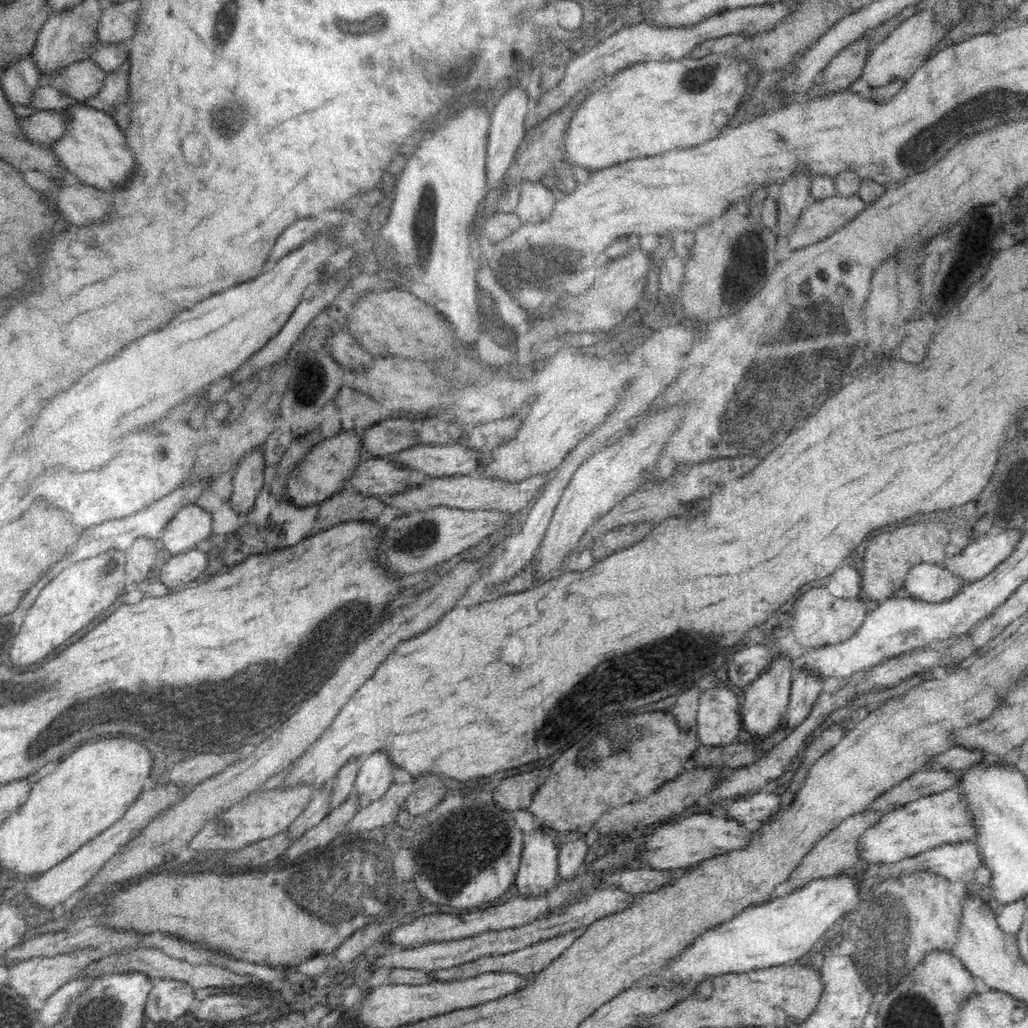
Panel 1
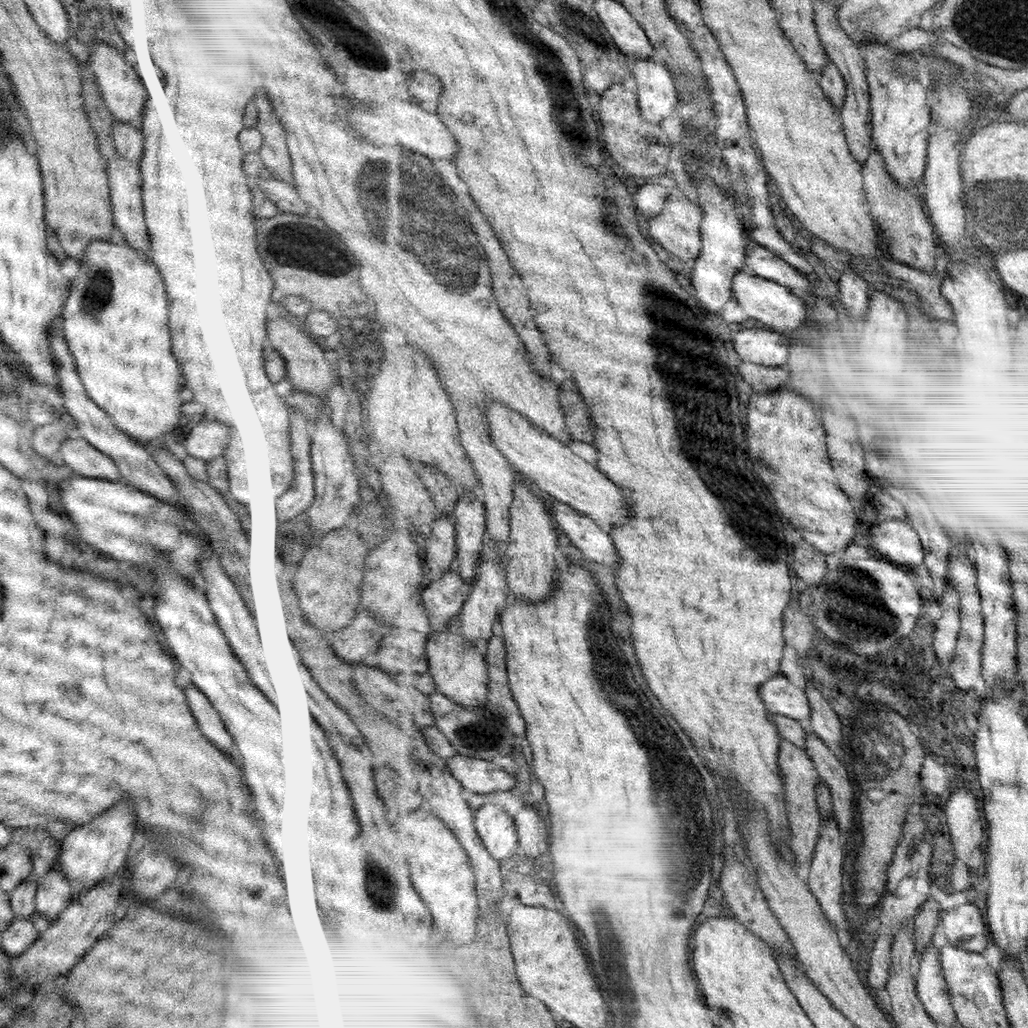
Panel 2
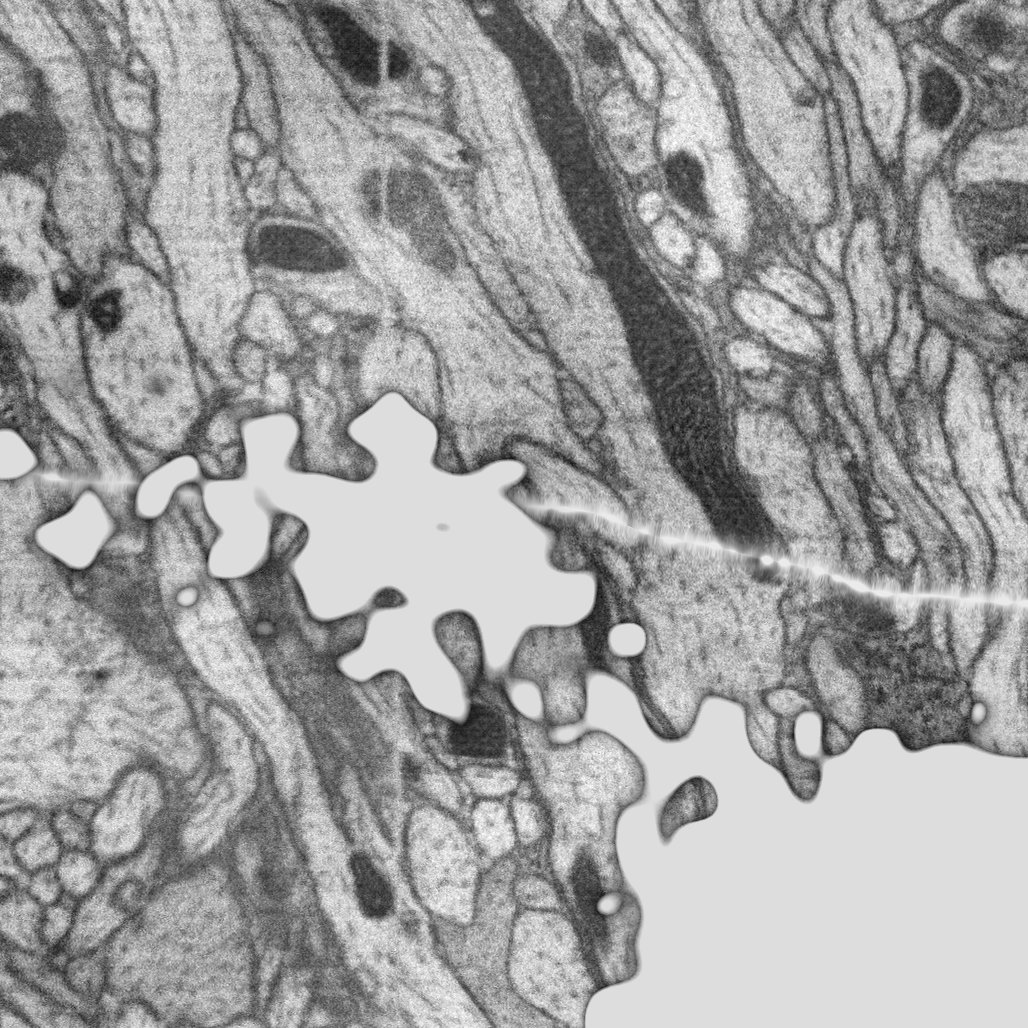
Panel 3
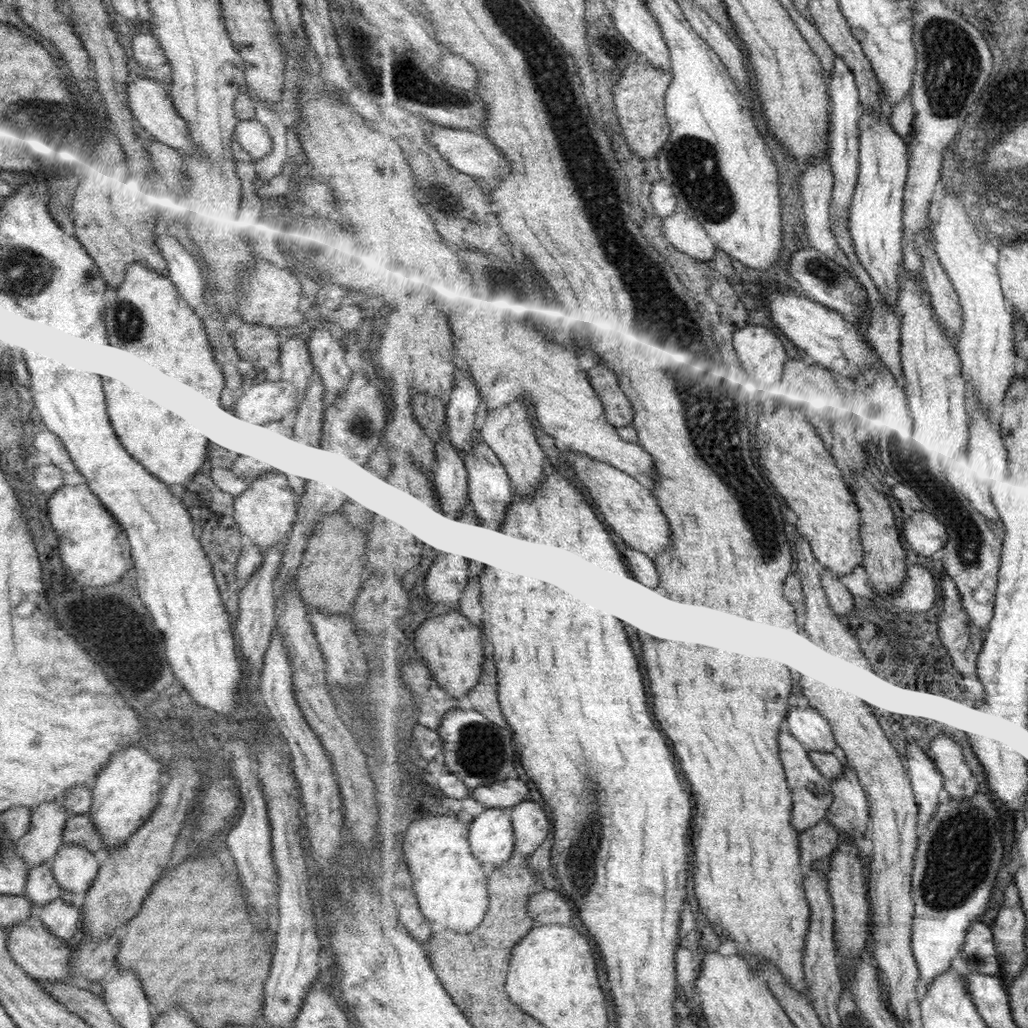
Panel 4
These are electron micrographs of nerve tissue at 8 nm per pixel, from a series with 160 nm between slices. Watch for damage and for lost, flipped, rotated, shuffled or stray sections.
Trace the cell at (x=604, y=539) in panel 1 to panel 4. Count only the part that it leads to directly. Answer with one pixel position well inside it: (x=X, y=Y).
(x=619, y=407)

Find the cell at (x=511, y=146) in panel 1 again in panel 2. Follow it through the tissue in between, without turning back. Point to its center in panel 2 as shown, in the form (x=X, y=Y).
(x=86, y=461)

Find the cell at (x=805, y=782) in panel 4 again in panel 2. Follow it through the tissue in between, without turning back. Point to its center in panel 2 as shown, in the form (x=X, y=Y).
(x=801, y=777)

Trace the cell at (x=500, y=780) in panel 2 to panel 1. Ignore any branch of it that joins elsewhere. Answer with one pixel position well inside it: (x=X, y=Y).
(x=248, y=480)

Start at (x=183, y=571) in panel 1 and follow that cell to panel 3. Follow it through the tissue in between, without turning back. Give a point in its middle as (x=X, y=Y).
(x=532, y=824)

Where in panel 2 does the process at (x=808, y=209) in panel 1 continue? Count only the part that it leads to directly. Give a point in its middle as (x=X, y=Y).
(x=274, y=155)

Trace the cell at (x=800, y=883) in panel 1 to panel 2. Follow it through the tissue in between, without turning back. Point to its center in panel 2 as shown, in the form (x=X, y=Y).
(x=907, y=233)

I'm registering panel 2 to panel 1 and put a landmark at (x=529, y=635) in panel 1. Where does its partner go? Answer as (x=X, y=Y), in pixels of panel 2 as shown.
(x=648, y=515)

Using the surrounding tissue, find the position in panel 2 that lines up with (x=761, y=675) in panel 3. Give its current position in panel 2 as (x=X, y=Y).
(x=768, y=672)

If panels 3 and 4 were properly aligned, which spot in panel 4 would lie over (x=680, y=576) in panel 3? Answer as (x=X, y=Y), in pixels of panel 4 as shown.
(x=687, y=560)

